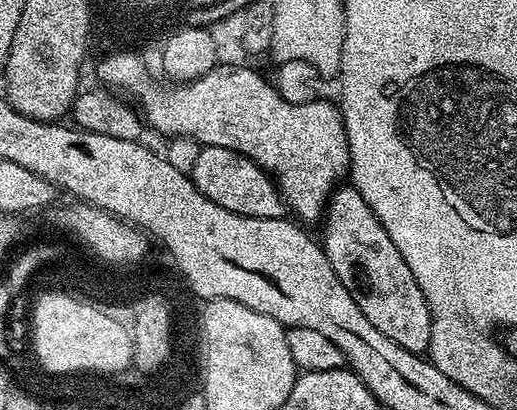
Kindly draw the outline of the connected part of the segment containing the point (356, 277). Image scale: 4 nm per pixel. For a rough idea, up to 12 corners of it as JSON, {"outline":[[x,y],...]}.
{"outline":[[337,187],[319,243],[371,326],[412,353],[426,296],[363,194]]}

